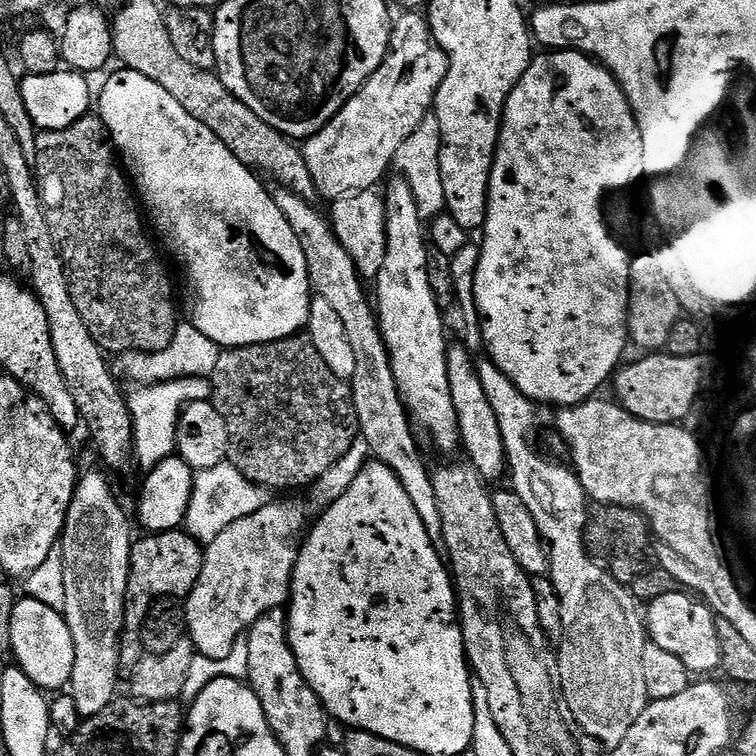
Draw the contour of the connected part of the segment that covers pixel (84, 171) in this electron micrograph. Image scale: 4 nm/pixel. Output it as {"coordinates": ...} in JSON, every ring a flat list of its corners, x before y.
{"coordinates":[[99,115,83,116,74,126,66,126,66,130,40,132,34,141,34,175,46,223,64,263,70,298,74,298,74,306,78,306,78,314,82,314,82,322,86,322,86,330,90,330,94,342,105,354,157,352,168,346,178,323,172,280,156,253,157,245,146,227,138,197,118,163]]}

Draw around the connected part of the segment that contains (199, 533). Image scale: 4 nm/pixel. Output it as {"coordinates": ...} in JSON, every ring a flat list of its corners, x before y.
{"coordinates":[[227,462,214,466,210,470,196,472,192,481,192,497,183,527,189,536,201,542,211,542,226,530,238,518,246,518,246,514,254,514,254,510,265,507,265,489,257,488,234,465]]}

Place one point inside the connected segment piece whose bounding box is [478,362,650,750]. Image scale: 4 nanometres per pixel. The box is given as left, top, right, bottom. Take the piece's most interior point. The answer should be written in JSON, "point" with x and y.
{"point":[598,663]}

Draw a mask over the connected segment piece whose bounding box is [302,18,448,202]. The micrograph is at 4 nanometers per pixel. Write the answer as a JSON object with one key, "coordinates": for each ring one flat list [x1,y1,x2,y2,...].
{"coordinates":[[420,18,420,20,400,20,395,21,394,31,391,33,388,42,388,56,378,66,378,70,368,80,364,81,363,86,346,101,344,105,338,110,338,114,334,114,334,118,330,118,330,122,326,122,326,126,322,126,322,130,318,130,314,135,308,137,303,141,302,151,306,160,306,170,310,170,310,178,314,182,316,192,319,195,324,195,328,202,337,200,340,196,346,196,350,192,366,192,377,187,376,183,380,179,383,181,385,177,389,175,390,169,393,167,398,150,402,146,402,142,406,142,406,138,410,138,410,134,414,134,414,130,418,128,425,116,429,115,433,111,436,103,436,91,439,90,442,82,444,81,444,75,448,69,448,59,446,54,442,51,438,45,433,41,432,31,428,25,427,19]]}

